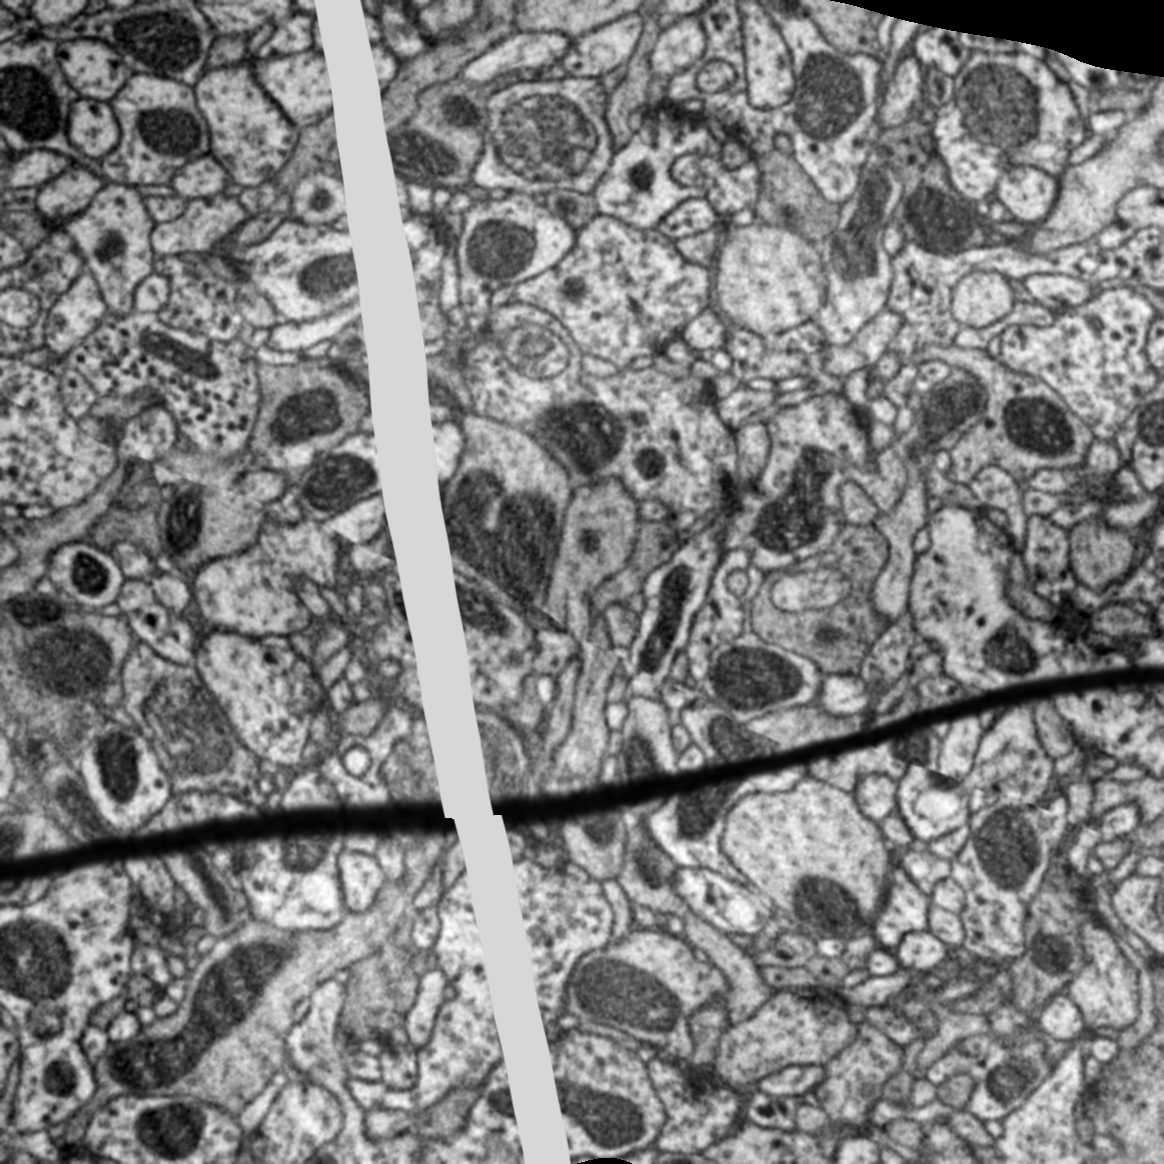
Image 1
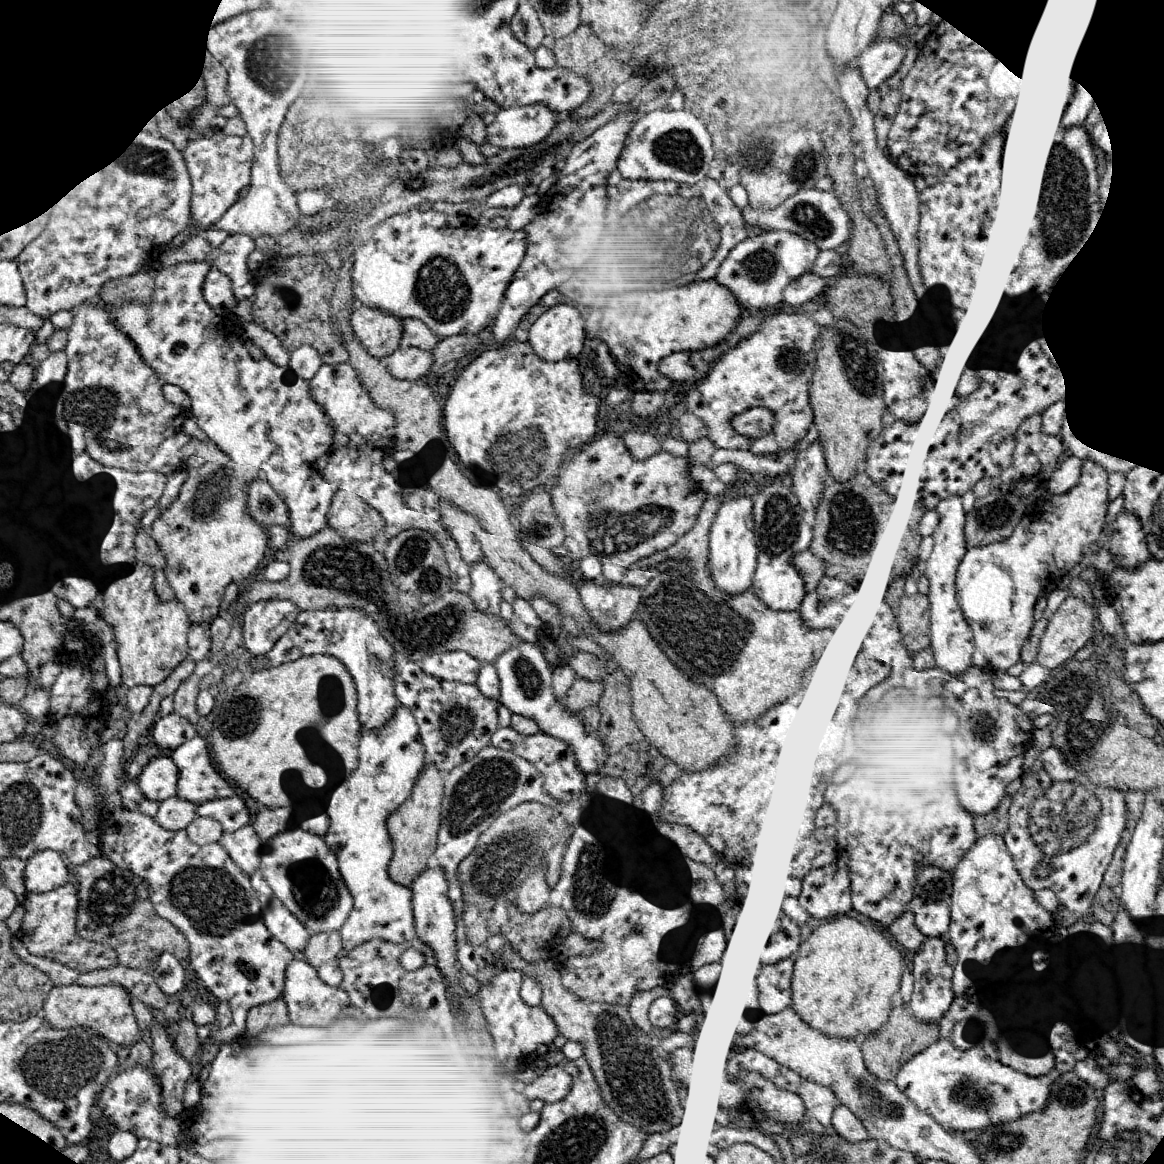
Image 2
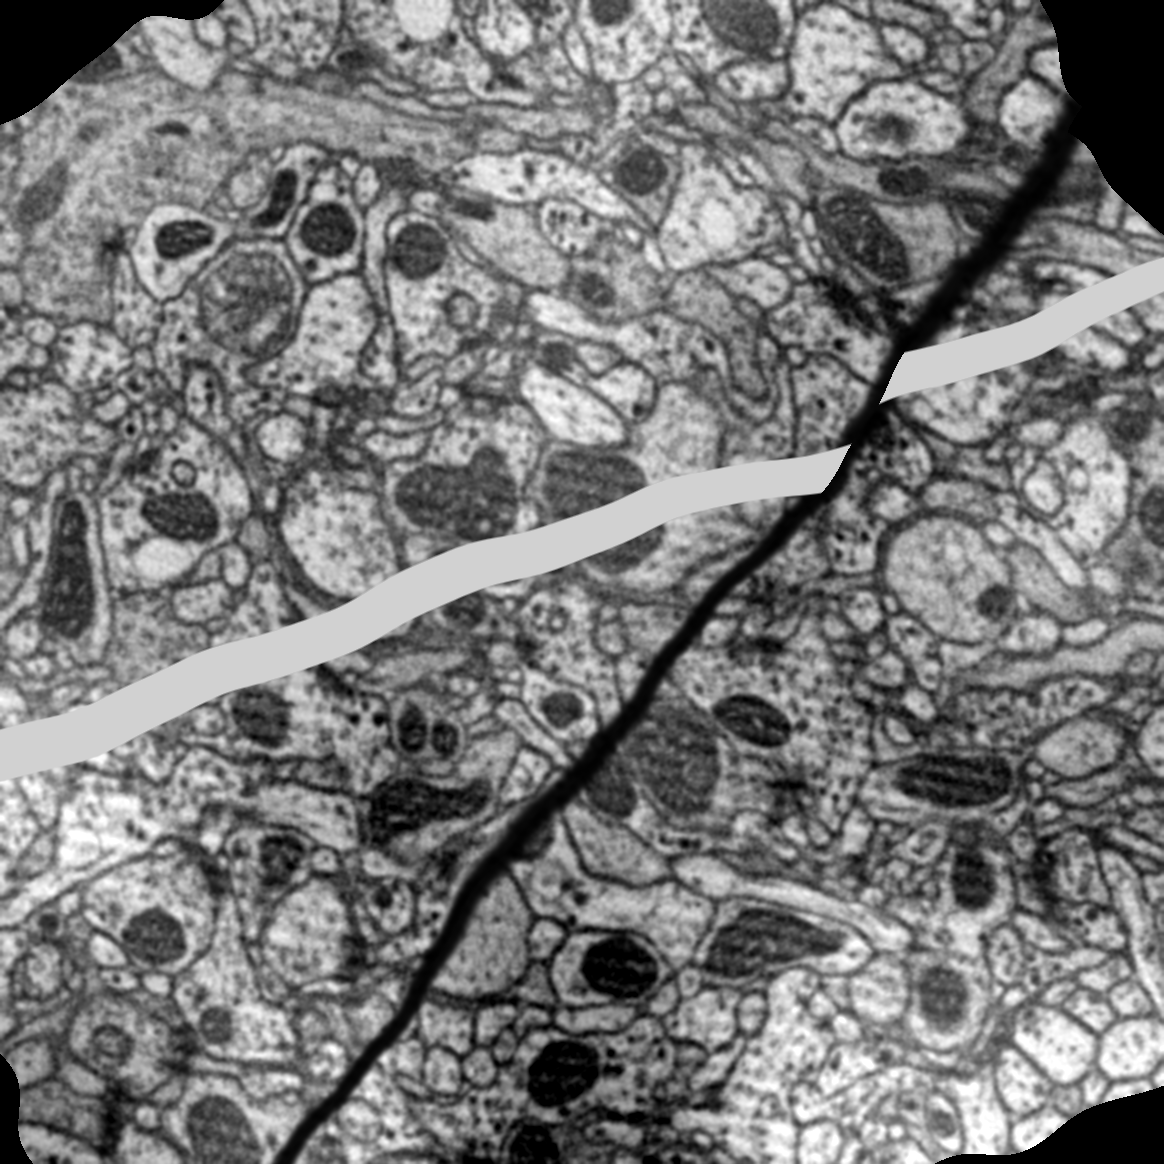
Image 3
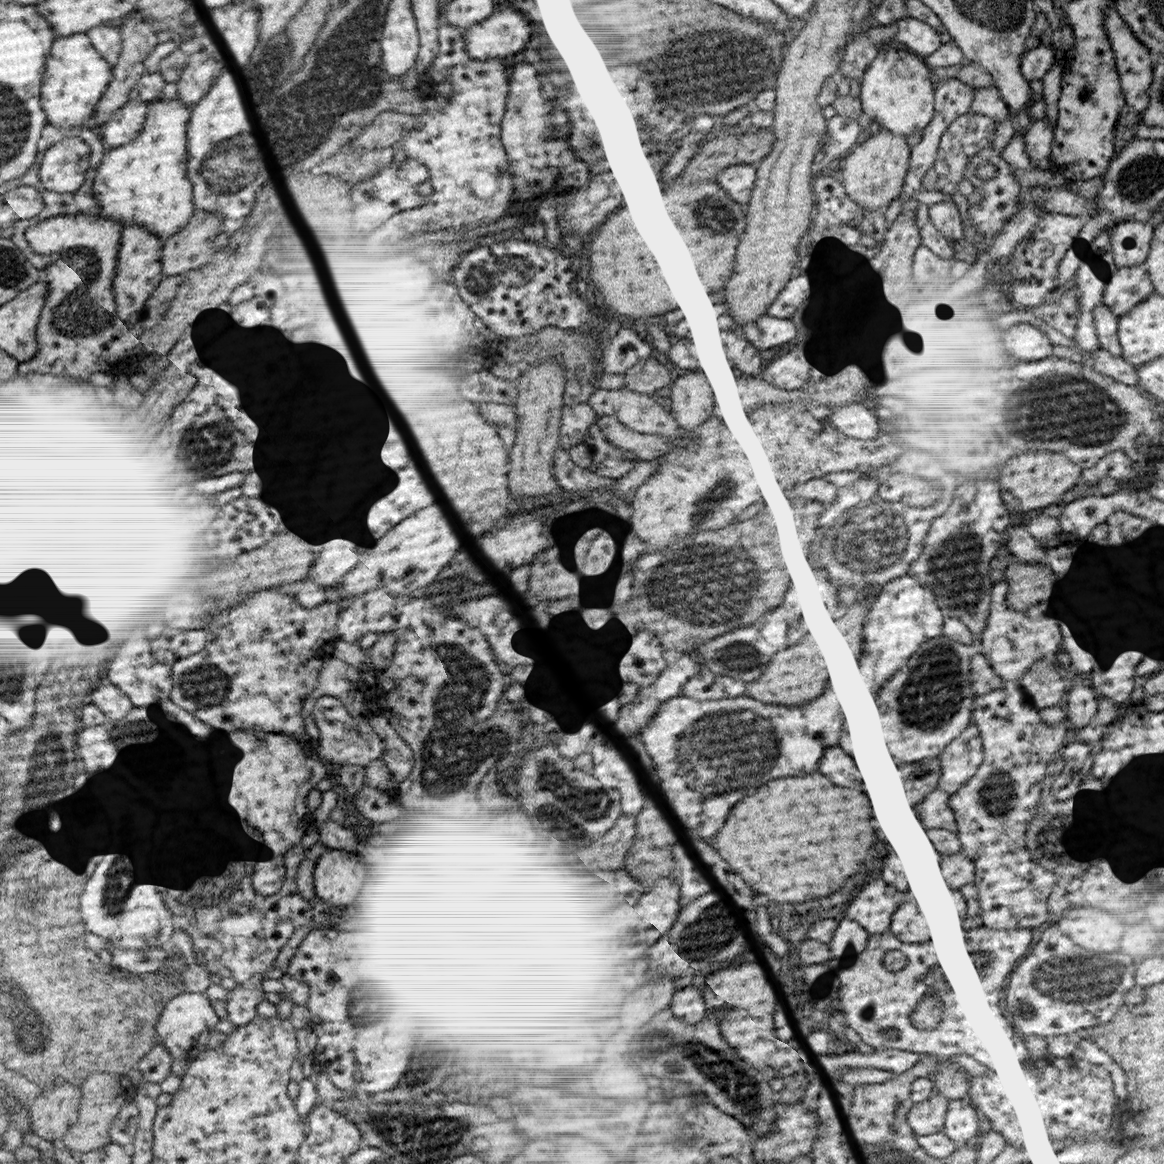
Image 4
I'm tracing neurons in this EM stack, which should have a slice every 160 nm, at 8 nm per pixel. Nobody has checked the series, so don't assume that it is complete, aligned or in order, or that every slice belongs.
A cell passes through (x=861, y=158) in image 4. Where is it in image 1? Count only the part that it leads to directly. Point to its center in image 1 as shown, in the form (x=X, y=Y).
(x=978, y=300)

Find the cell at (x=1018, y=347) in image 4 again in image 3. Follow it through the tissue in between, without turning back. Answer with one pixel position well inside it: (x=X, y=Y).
(x=1005, y=957)

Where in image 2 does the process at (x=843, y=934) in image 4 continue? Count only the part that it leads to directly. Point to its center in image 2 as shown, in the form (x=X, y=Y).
(x=171, y=730)

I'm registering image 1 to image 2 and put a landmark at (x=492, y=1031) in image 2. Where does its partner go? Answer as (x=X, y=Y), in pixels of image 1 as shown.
(x=974, y=562)

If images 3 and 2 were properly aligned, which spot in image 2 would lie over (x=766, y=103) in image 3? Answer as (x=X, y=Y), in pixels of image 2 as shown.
(x=1116, y=589)

